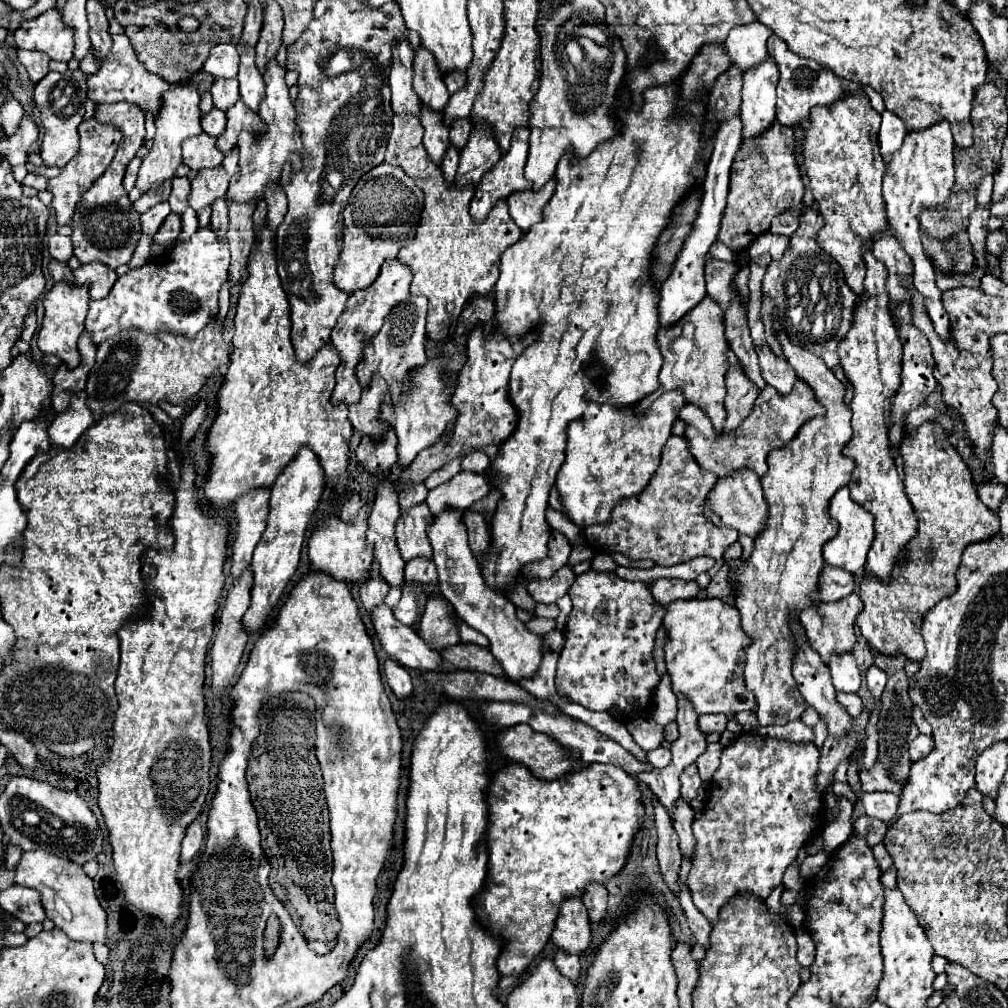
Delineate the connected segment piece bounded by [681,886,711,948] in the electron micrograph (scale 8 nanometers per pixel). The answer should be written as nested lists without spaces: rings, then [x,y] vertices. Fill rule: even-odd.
[[[681,886],[681,908],[687,916],[687,924],[697,940],[697,944],[701,944],[703,948],[709,948],[709,934],[711,934],[711,924],[707,922],[707,918],[693,906],[691,896],[687,892],[685,886]]]

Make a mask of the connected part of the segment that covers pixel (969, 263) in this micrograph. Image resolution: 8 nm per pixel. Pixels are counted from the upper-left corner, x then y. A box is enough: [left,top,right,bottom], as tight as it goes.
[923,232,977,276]

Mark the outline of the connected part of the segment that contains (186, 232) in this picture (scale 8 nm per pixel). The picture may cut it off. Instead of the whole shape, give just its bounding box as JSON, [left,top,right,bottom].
[171,207,199,248]

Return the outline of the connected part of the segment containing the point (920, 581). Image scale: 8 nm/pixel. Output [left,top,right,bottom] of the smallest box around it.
[857,422,999,662]

